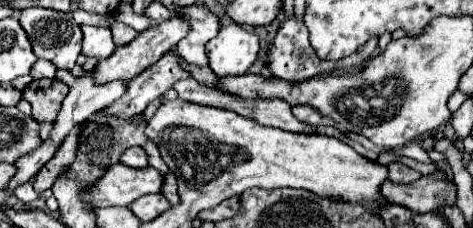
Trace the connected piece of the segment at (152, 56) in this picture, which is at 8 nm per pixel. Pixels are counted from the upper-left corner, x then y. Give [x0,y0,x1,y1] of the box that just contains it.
[93,16,189,84]

